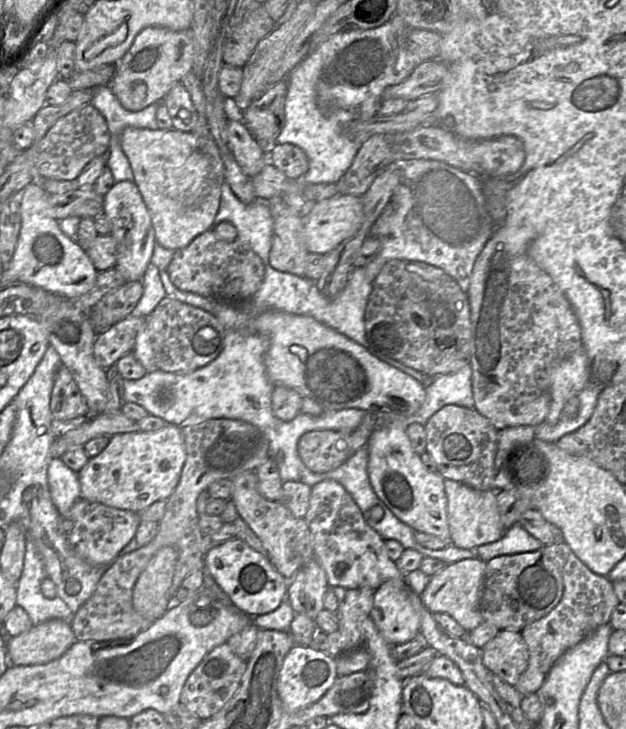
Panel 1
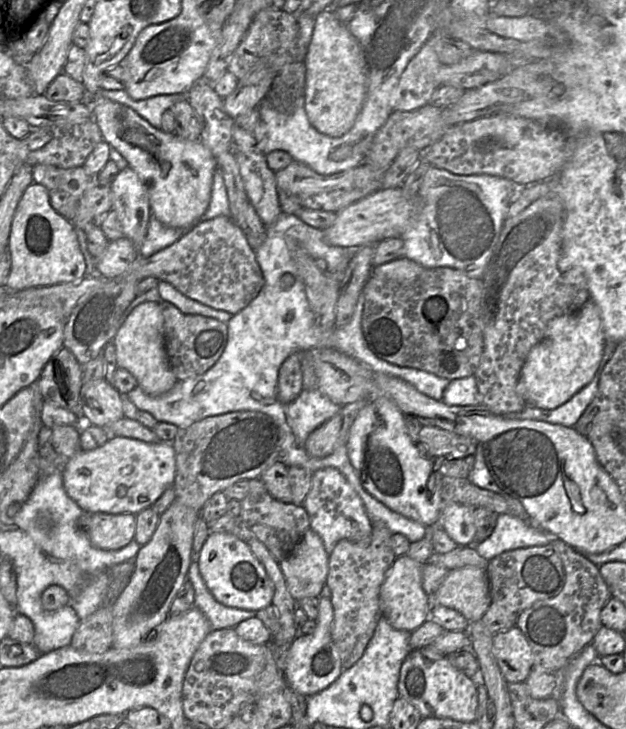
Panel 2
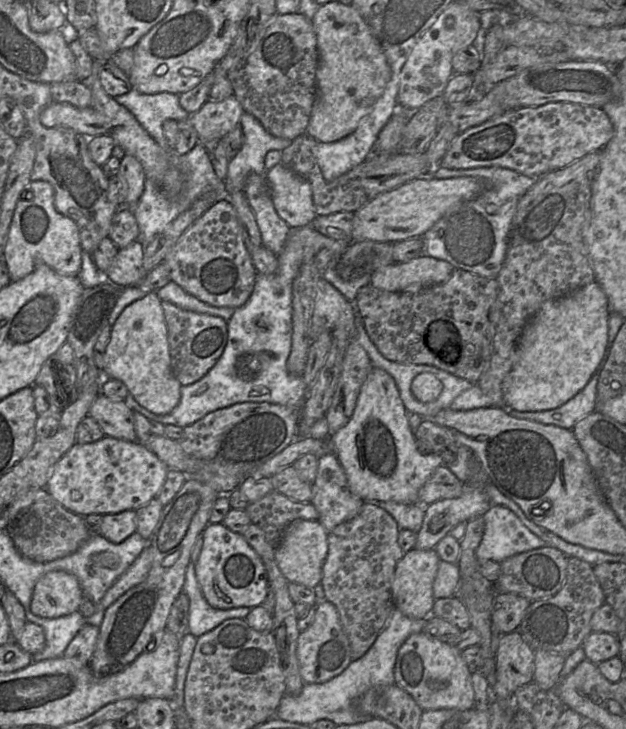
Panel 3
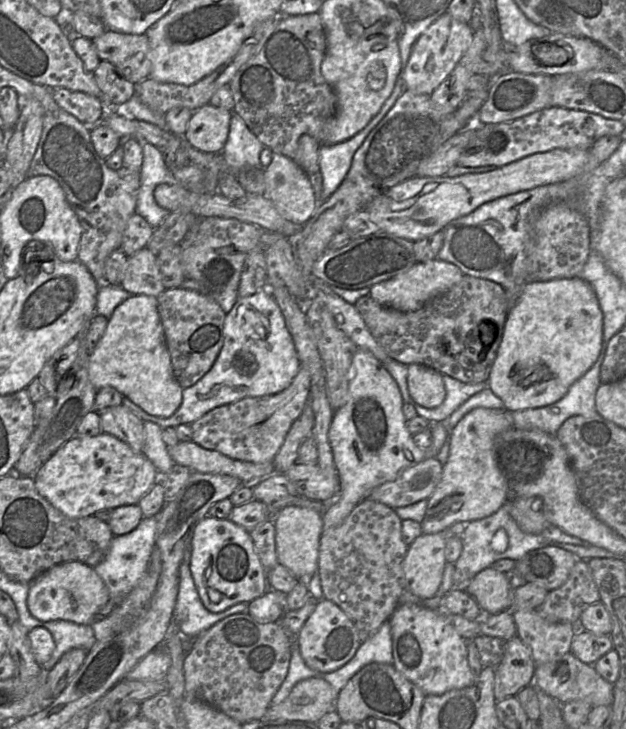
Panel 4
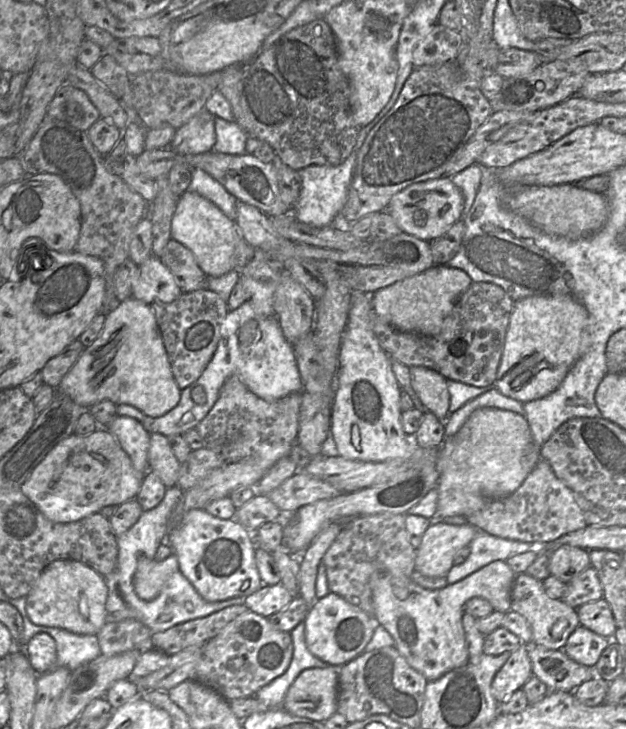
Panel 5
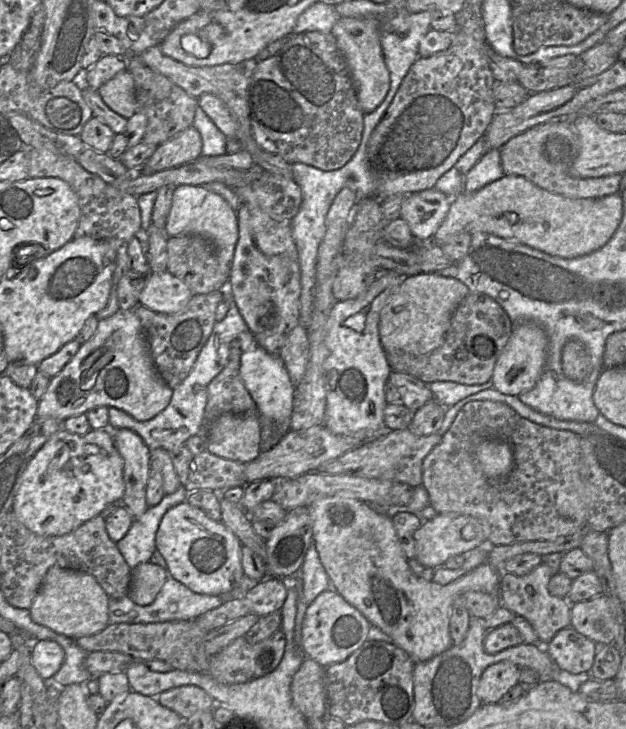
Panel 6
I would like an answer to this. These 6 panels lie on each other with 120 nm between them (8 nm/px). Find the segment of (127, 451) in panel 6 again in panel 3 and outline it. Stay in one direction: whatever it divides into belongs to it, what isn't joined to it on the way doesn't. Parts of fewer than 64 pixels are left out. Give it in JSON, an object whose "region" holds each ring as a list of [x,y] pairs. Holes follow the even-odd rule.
{"region":[[[99,393],[91,405],[89,415],[106,436],[136,442],[133,412],[124,400],[112,399]]]}

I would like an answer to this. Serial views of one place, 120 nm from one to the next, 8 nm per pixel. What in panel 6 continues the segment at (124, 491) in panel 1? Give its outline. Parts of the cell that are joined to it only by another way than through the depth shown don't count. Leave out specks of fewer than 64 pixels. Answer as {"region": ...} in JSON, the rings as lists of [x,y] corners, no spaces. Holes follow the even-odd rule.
{"region":[[[62,428],[51,436],[26,467],[13,500],[12,512],[35,534],[68,534],[98,516],[109,503],[121,501],[123,467],[112,430],[91,429],[78,435]]]}

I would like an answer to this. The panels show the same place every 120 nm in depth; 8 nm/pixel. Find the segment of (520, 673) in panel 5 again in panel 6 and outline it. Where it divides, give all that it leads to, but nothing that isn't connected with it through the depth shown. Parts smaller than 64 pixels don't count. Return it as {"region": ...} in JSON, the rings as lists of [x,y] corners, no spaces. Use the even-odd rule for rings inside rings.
{"region":[[[503,661],[488,666],[480,676],[477,696],[482,704],[496,704],[515,685],[518,684],[521,668]]]}

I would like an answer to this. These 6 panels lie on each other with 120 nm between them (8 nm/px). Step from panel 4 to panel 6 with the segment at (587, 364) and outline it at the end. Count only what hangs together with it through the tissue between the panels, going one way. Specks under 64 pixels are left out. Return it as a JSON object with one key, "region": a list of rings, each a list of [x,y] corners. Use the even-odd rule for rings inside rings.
{"region":[[[532,322],[516,324],[500,354],[491,377],[493,388],[507,395],[518,396],[535,386],[545,367],[548,339],[544,330]]]}

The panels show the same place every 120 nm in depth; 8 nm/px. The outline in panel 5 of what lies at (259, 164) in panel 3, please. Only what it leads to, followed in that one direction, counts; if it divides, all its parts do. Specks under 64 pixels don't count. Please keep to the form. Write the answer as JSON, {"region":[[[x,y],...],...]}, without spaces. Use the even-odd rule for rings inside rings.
{"region":[[[215,117],[215,132],[216,143],[213,151],[231,155],[246,153],[249,136],[237,122]]]}

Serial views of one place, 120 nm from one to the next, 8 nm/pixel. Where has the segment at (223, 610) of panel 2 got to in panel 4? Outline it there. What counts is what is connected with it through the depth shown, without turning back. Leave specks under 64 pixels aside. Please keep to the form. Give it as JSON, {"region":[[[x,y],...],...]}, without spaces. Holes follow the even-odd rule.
{"region":[[[191,545],[184,551],[179,568],[179,590],[172,619],[187,638],[197,638],[220,620],[233,614],[248,613],[249,603],[238,603],[228,609],[212,613],[202,604],[191,571]]]}

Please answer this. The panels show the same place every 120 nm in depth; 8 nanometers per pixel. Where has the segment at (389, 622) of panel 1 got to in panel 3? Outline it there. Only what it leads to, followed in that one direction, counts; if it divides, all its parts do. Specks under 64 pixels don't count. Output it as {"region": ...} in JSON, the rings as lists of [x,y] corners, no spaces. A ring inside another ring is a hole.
{"region":[[[413,548],[399,560],[394,572],[391,593],[396,609],[411,619],[424,619],[432,615],[435,602],[433,583],[437,575],[440,558],[434,549]]]}

